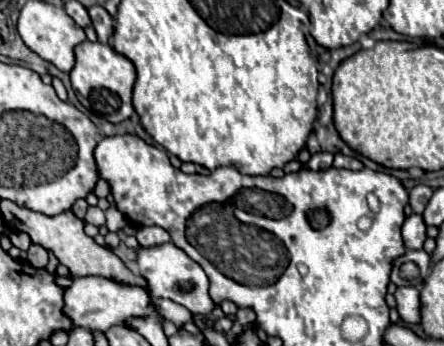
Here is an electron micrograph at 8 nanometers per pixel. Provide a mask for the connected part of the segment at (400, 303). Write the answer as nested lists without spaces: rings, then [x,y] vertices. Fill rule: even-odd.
[[[399,287],[395,293],[395,299],[397,299],[397,311],[399,311],[403,323],[413,325],[413,323],[421,321],[419,291],[415,287]]]

